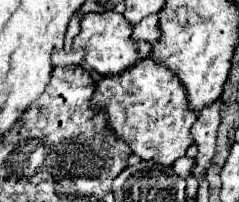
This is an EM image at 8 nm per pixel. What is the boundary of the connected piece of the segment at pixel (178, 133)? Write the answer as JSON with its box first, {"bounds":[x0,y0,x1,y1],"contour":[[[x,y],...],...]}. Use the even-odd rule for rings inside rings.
{"bounds":[92,54,198,166],"contour":[[[154,54],[138,60],[138,66],[132,66],[126,74],[104,76],[96,86],[92,108],[106,112],[110,132],[116,134],[118,140],[126,140],[132,154],[144,162],[172,166],[194,142],[190,128],[198,114],[188,108],[186,90],[180,78],[156,62]]]}

